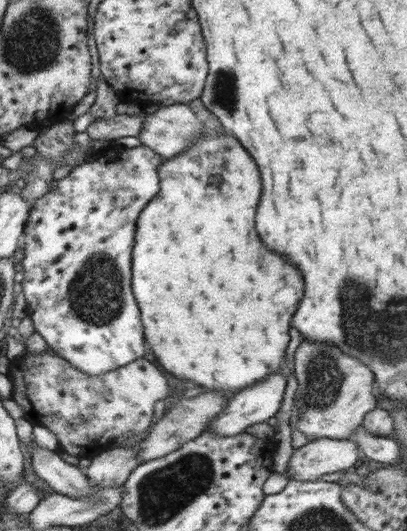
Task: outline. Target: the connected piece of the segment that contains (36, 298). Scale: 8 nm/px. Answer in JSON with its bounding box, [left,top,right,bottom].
[20,145,164,376]

